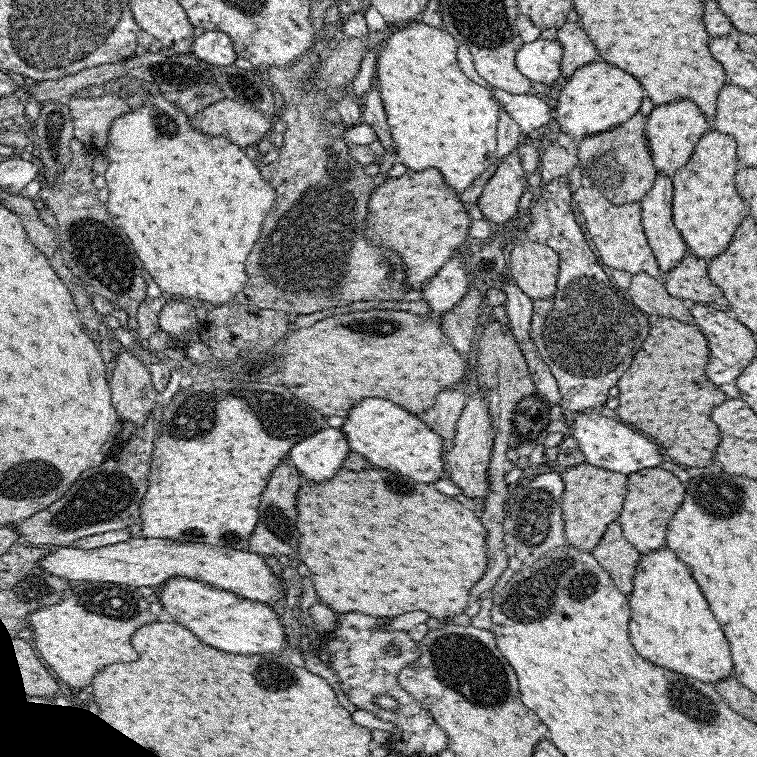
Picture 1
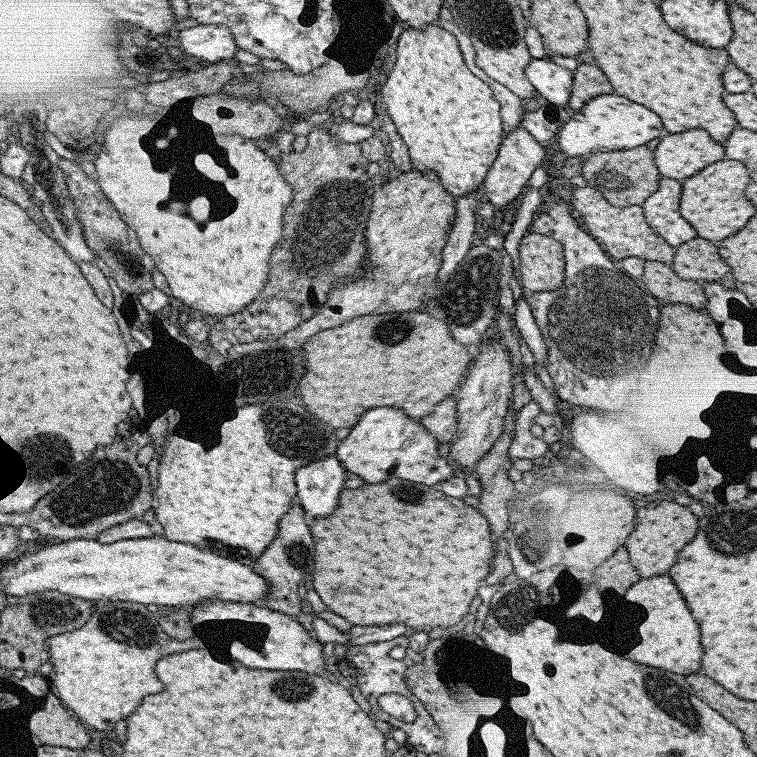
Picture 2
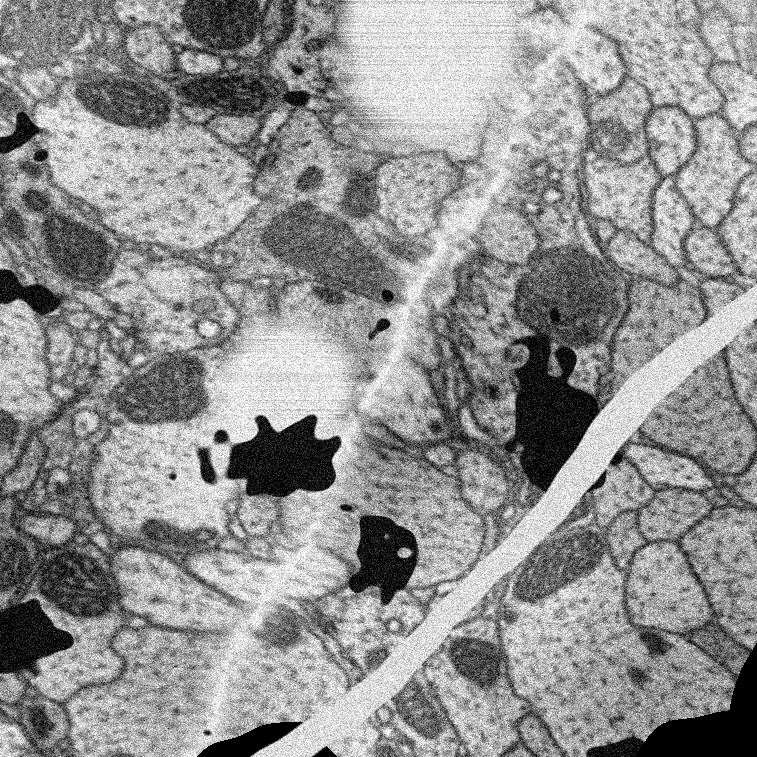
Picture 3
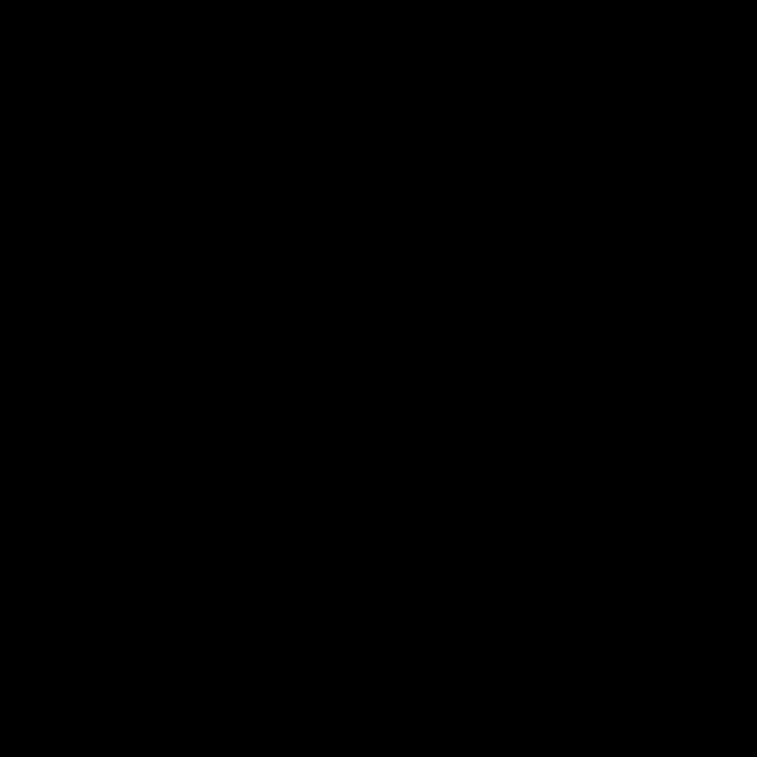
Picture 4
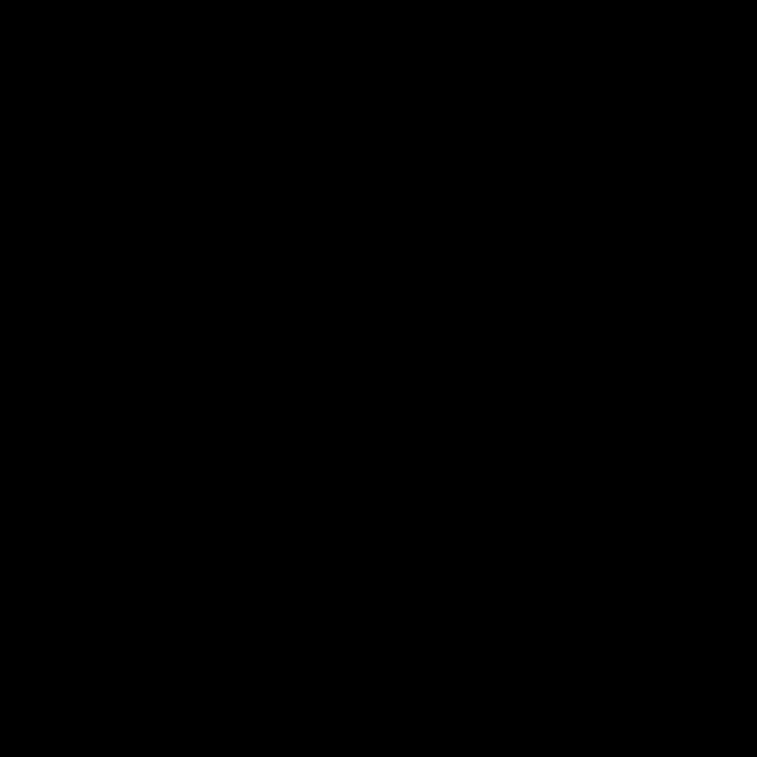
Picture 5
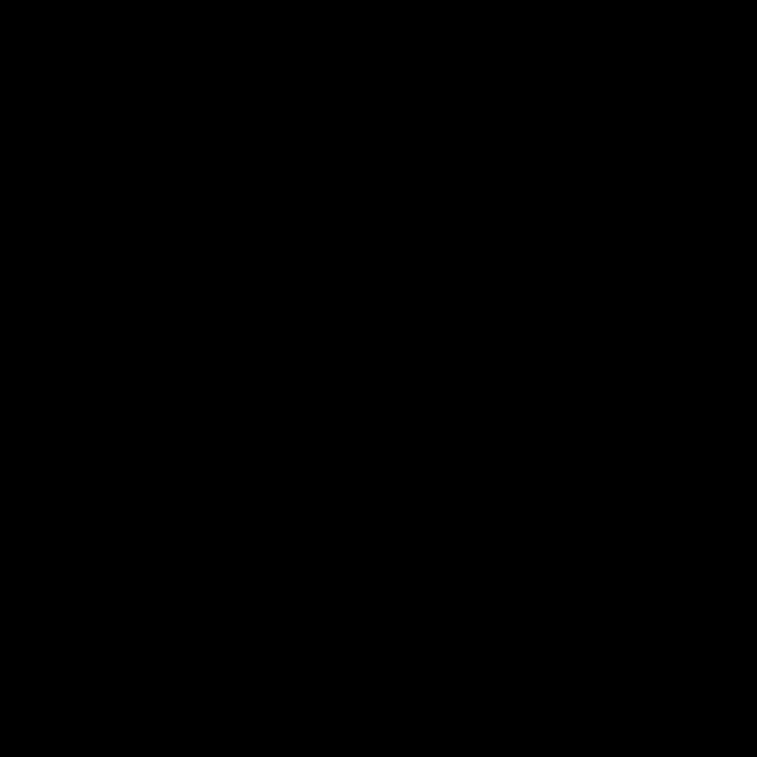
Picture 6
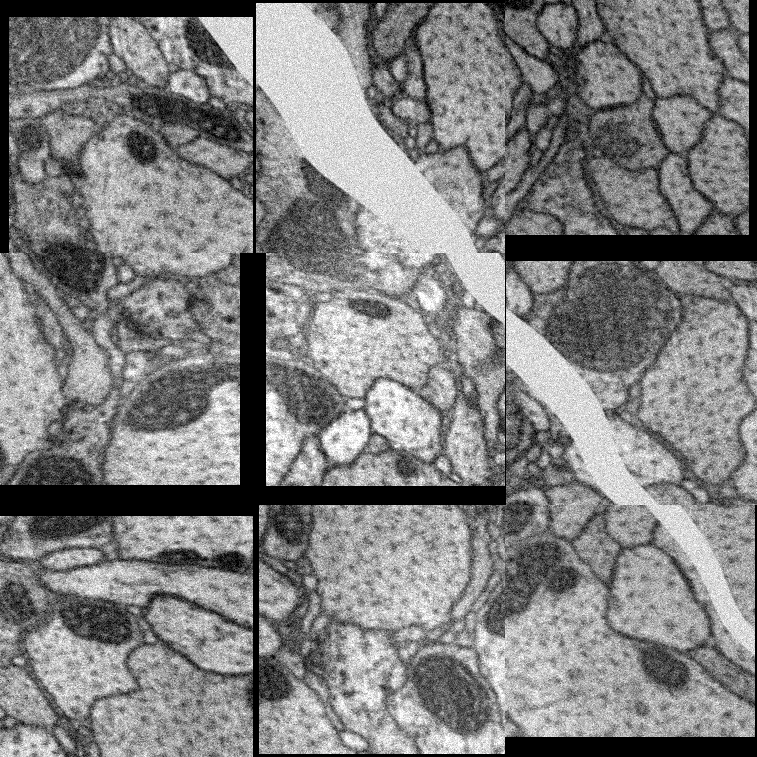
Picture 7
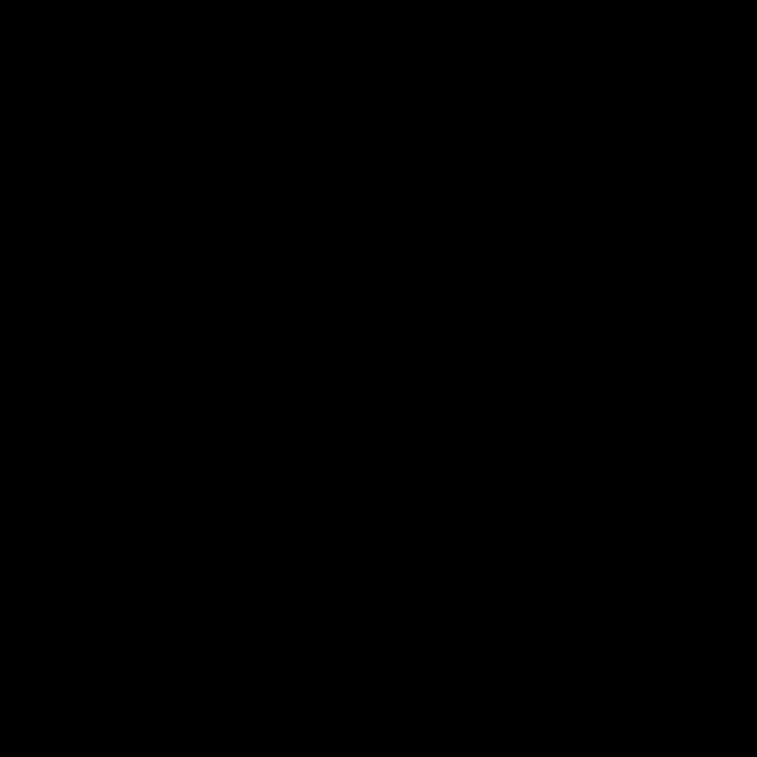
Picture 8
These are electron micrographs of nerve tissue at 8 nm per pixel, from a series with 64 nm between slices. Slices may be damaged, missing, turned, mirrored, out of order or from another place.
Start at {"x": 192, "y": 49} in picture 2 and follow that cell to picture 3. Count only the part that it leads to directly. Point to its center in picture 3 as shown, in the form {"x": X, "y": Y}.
{"x": 193, "y": 63}

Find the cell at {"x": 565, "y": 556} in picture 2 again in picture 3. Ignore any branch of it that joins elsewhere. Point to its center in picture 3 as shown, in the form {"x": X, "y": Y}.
{"x": 616, "y": 488}

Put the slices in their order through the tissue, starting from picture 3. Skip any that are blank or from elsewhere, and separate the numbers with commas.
3, 7, 1, 2

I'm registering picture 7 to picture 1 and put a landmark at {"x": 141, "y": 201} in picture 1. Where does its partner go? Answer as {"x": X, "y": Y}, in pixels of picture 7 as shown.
{"x": 127, "y": 229}

